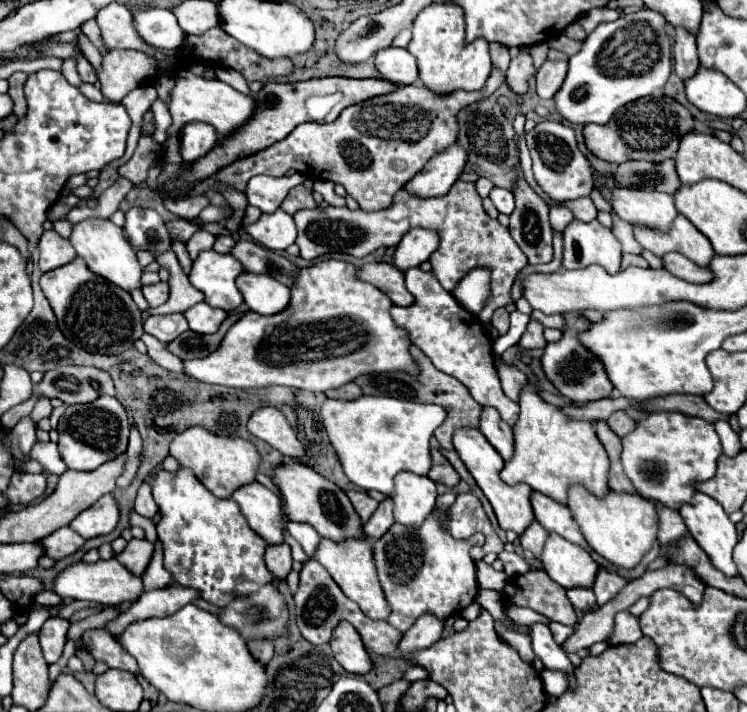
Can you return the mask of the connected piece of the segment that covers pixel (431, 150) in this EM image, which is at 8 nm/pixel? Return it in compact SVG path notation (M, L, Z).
M397 87L397 91L343 109L333 123L297 125L285 141L221 169L217 173L217 183L245 193L251 177L261 173L281 177L293 169L307 179L341 183L363 211L379 211L391 205L393 195L413 179L433 155L453 145L459 131L457 113L465 105L479 101L481 95L483 91L435 95L425 87Z

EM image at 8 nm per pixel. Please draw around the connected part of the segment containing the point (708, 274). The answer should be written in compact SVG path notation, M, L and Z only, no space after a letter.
M667 253L663 257L663 263L669 273L689 283L709 283L709 279L713 279L713 271L709 271L709 267L697 267L697 263L681 253Z

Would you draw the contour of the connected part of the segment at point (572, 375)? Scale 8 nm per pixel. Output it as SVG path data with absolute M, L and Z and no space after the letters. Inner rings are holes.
M565 313L565 321L567 321L567 329L563 331L563 339L557 343L549 343L541 357L545 375L559 389L559 393L571 401L597 401L609 397L613 385L607 379L603 365L577 339L577 335L589 325L589 321L577 313Z

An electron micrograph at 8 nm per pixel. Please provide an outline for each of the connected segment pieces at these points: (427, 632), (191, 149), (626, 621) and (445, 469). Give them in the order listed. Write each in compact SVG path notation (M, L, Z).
M433 613L421 615L415 625L405 633L403 641L399 643L401 651L419 651L429 645L433 645L437 639L441 639L445 627L445 619L437 619Z
M187 123L181 129L181 155L185 163L193 163L201 159L217 143L219 143L219 135L207 123Z
M627 611L617 613L615 617L615 629L609 635L607 643L609 645L623 645L623 643L635 643L637 639L641 639L641 627L639 627L639 619L629 615Z
M433 449L431 455L433 455L433 467L431 467L431 471L429 471L429 479L435 481L435 483L443 483L443 485L447 485L447 487L457 485L457 483L459 483L459 475L457 475L457 471L451 467L451 463L441 455L441 451Z

